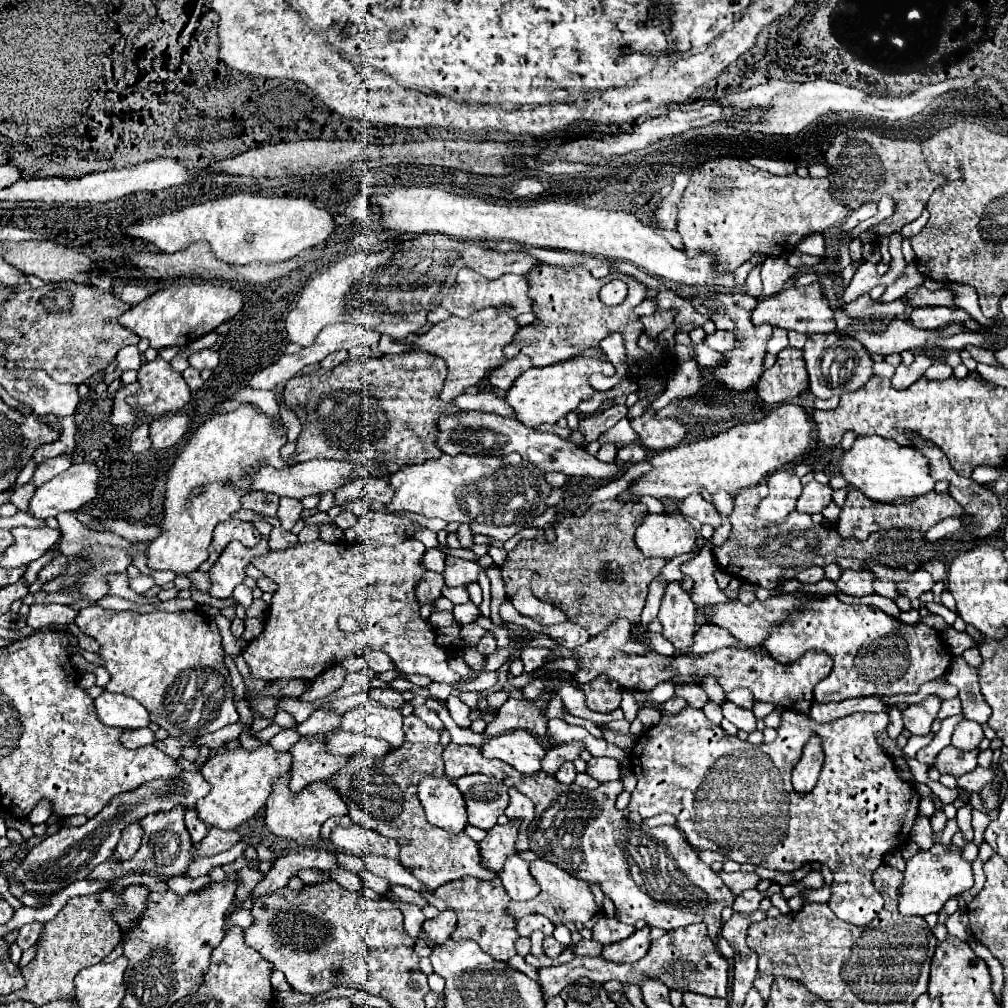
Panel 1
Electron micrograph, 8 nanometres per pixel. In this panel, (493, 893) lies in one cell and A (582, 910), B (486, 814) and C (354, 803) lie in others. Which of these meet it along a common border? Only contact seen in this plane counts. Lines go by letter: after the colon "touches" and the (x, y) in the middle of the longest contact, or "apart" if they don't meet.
A: touches (509, 912)
B: apart
C: touches (462, 877)

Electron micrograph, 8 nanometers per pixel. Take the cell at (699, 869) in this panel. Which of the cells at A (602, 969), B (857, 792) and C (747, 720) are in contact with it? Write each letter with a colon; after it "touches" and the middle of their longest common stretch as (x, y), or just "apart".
A: touches (694, 923)
B: touches (686, 839)
C: apart

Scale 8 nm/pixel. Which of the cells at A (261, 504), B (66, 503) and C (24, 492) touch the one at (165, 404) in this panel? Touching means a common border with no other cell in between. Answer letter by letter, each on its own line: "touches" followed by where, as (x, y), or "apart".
A: apart
B: apart
C: apart

